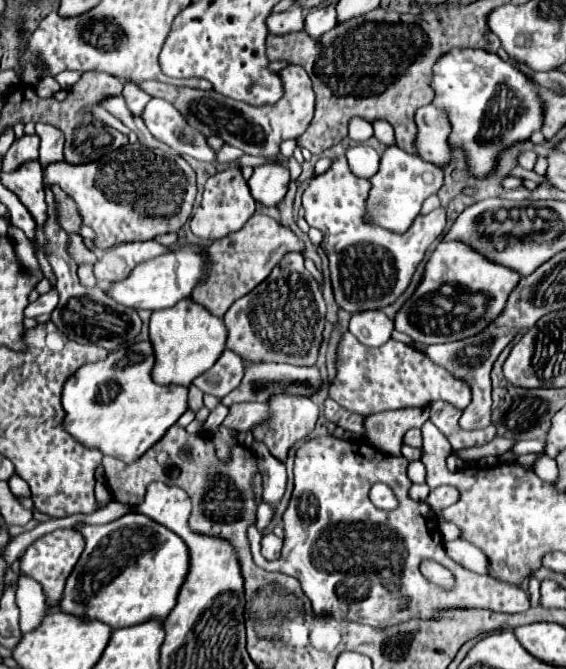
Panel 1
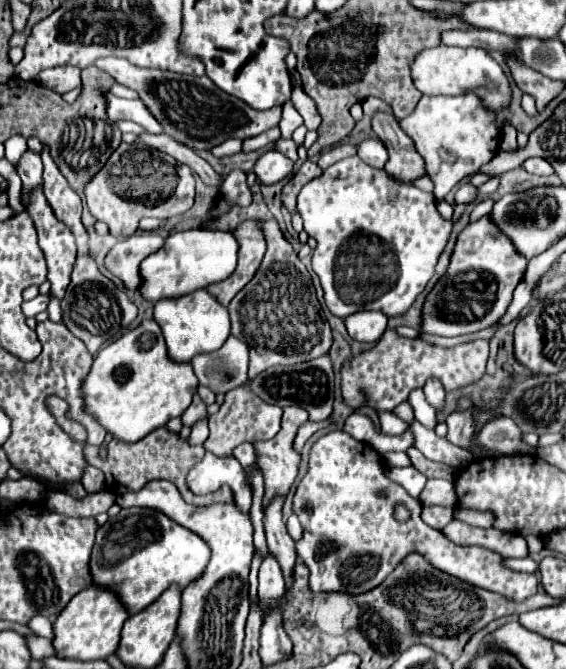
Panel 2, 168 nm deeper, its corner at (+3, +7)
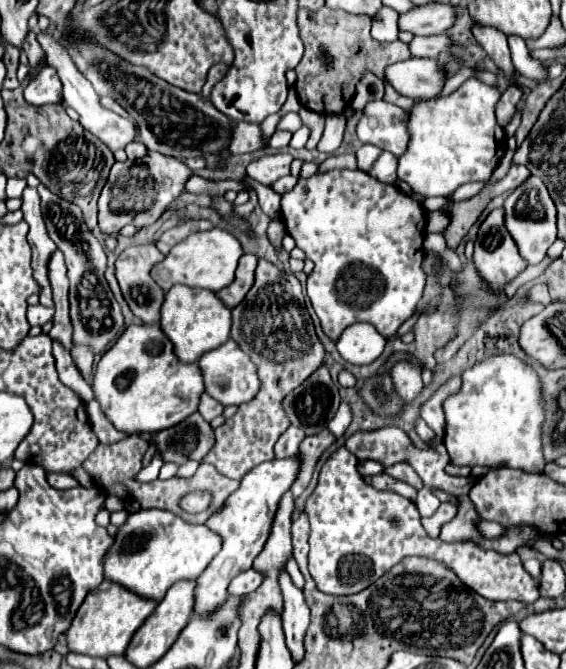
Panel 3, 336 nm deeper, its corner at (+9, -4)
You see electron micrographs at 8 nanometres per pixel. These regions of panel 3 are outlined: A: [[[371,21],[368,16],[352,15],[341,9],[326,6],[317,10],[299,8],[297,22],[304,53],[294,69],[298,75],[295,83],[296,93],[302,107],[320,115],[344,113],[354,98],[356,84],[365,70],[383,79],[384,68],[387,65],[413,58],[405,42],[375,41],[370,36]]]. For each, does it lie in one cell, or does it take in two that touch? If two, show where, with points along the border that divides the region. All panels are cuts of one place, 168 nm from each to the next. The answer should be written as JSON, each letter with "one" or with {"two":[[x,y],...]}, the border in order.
{"A":"one"}

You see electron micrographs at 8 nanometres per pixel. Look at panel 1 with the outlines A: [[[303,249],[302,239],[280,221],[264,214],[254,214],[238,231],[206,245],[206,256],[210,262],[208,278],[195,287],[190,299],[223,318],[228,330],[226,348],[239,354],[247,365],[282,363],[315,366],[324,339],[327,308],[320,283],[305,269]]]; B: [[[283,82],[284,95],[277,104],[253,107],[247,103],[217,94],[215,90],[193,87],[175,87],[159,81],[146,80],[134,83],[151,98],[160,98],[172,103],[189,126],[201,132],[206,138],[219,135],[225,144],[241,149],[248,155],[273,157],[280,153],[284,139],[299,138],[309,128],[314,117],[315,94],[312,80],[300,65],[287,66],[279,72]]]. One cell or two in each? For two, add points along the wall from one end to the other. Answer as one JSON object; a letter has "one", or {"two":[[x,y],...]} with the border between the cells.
{"A":{"two":[[300,253],[288,251],[270,273],[241,296],[223,317]]},"B":"one"}

